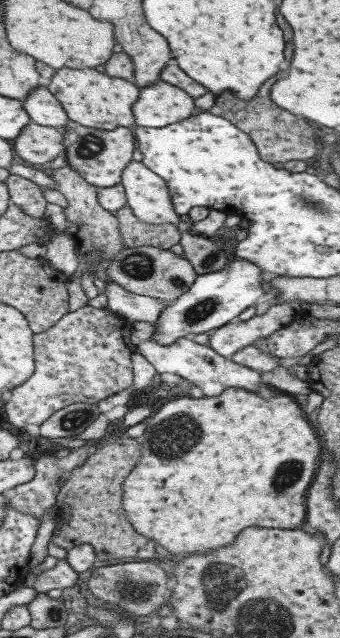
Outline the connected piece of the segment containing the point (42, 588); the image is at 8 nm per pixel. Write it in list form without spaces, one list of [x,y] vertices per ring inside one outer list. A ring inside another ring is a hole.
[[[64,559],[57,561],[52,569],[42,569],[39,575],[25,575],[23,586],[35,588],[35,591],[42,593],[49,589],[71,587],[75,585],[75,581],[77,581],[77,573],[69,568]]]

